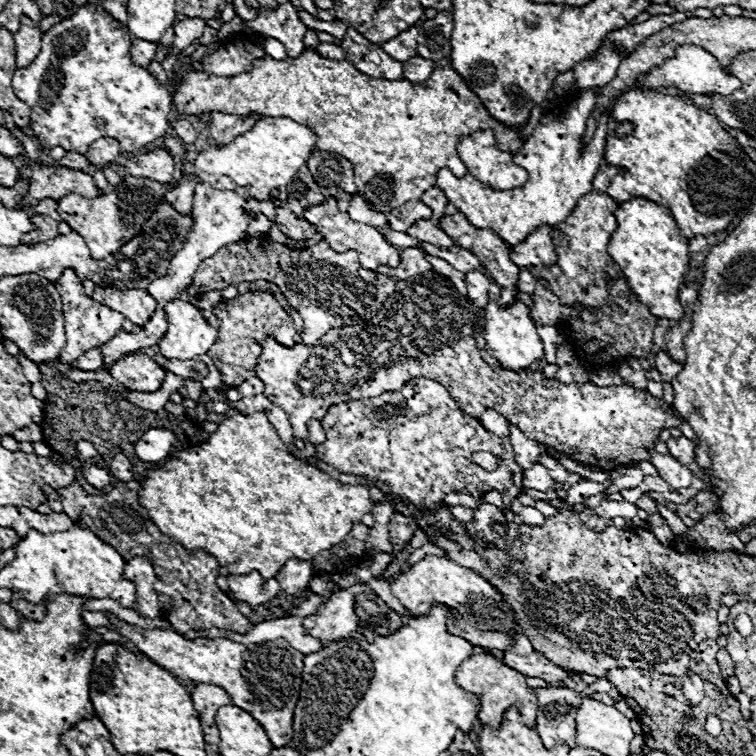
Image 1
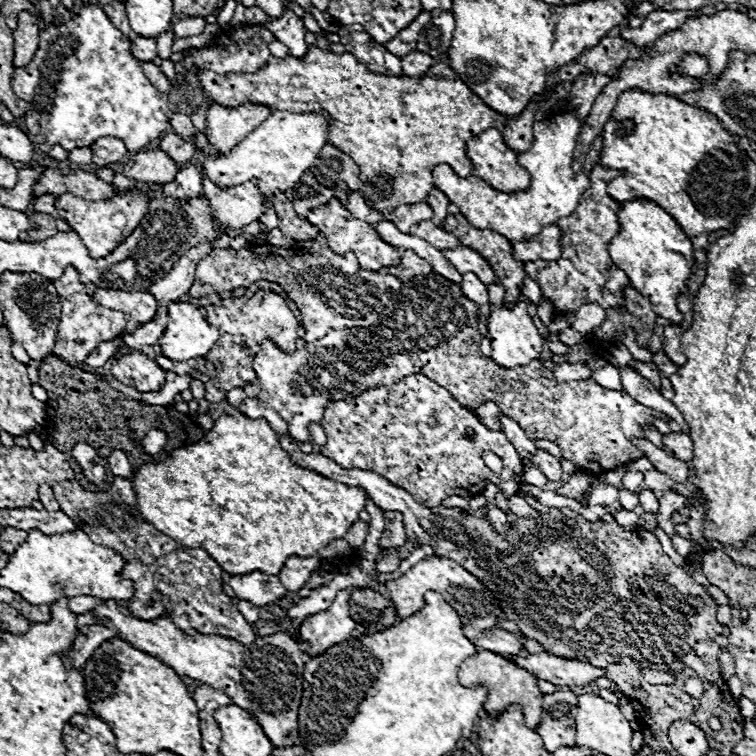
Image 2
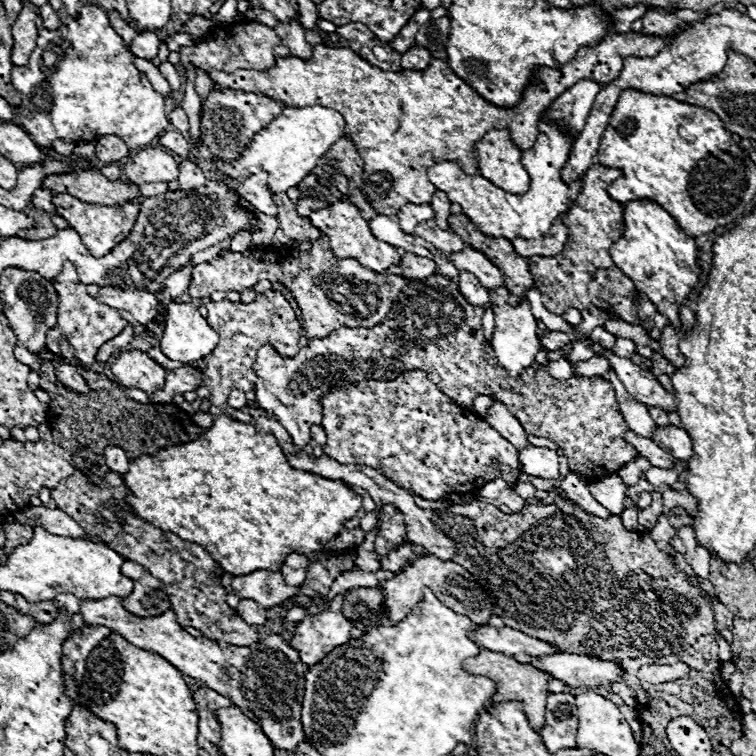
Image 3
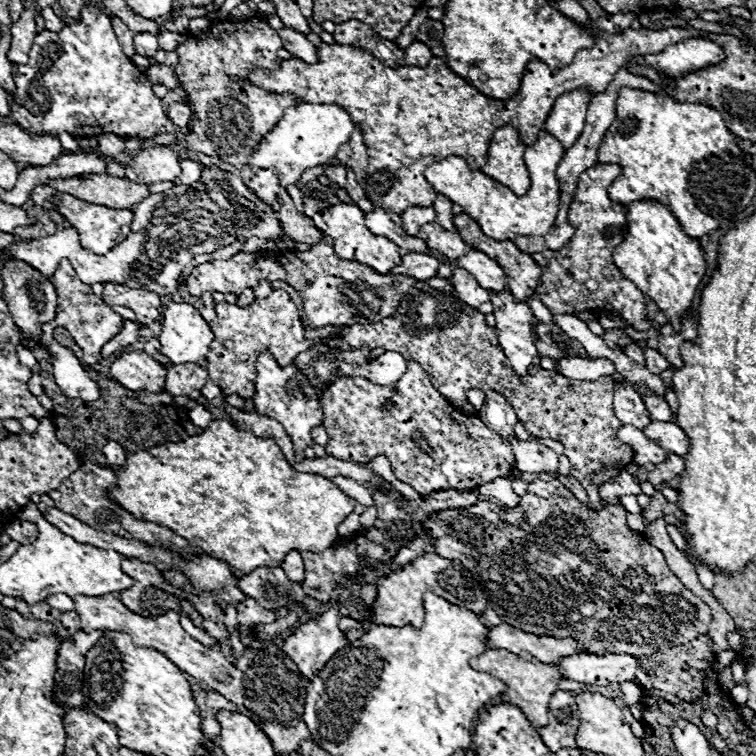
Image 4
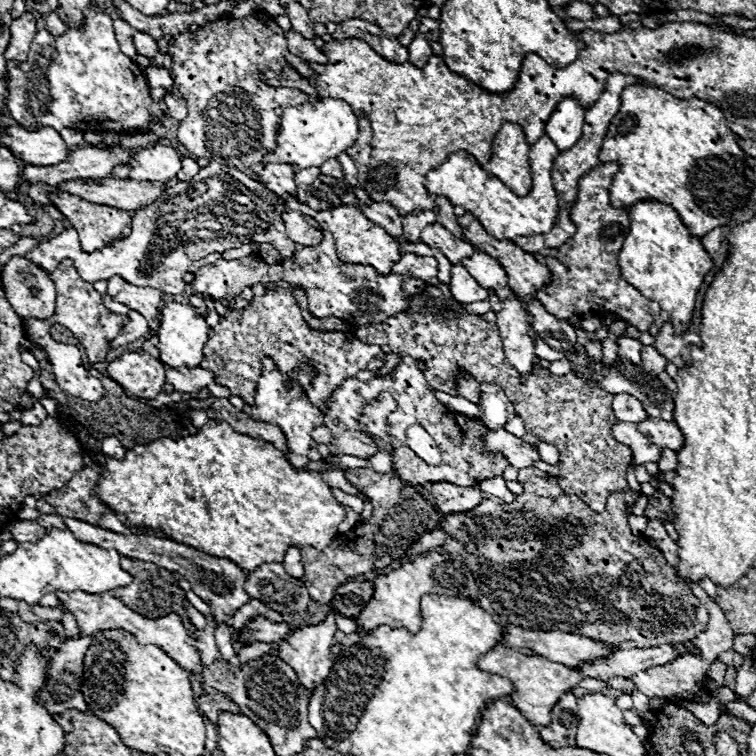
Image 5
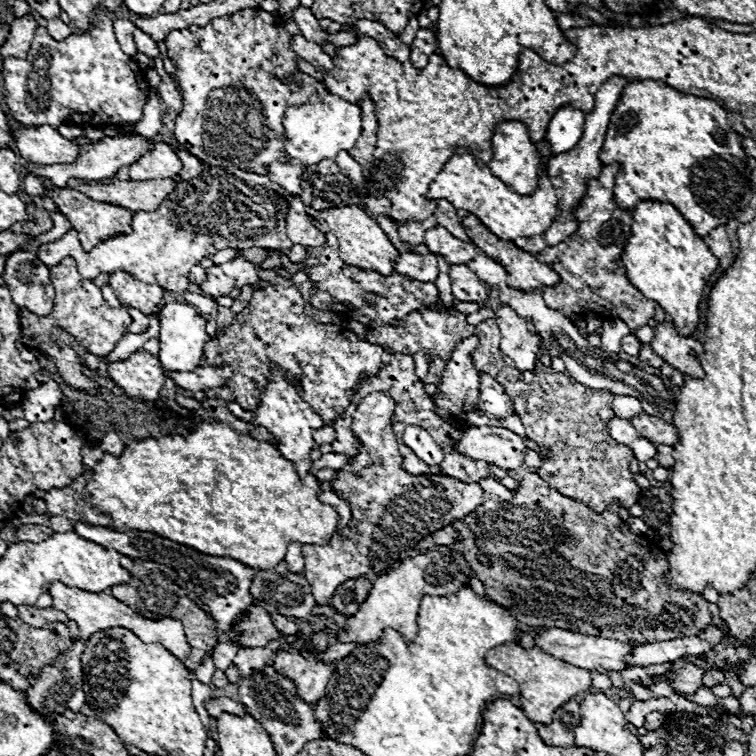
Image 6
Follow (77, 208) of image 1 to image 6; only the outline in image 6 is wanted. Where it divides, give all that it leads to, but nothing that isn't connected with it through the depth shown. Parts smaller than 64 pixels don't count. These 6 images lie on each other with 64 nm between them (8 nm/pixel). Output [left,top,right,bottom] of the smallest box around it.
[44,188,134,252]

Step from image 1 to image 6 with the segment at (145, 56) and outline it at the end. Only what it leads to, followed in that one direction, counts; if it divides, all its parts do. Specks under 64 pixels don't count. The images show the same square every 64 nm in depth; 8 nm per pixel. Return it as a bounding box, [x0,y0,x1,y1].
[134,28,160,58]

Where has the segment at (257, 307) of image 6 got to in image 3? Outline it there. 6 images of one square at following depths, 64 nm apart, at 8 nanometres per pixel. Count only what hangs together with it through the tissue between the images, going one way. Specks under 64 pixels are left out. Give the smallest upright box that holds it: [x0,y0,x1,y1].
[204,290,300,406]

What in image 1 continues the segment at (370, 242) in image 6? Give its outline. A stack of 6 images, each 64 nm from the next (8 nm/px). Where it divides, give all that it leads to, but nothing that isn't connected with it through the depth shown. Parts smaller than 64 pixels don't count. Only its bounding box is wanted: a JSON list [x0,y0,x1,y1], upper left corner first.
[304,198,400,270]

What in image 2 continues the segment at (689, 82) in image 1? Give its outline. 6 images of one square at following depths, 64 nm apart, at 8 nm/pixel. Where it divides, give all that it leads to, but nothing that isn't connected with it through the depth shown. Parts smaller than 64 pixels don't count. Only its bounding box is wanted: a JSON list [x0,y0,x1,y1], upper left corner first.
[678,54,708,78]

